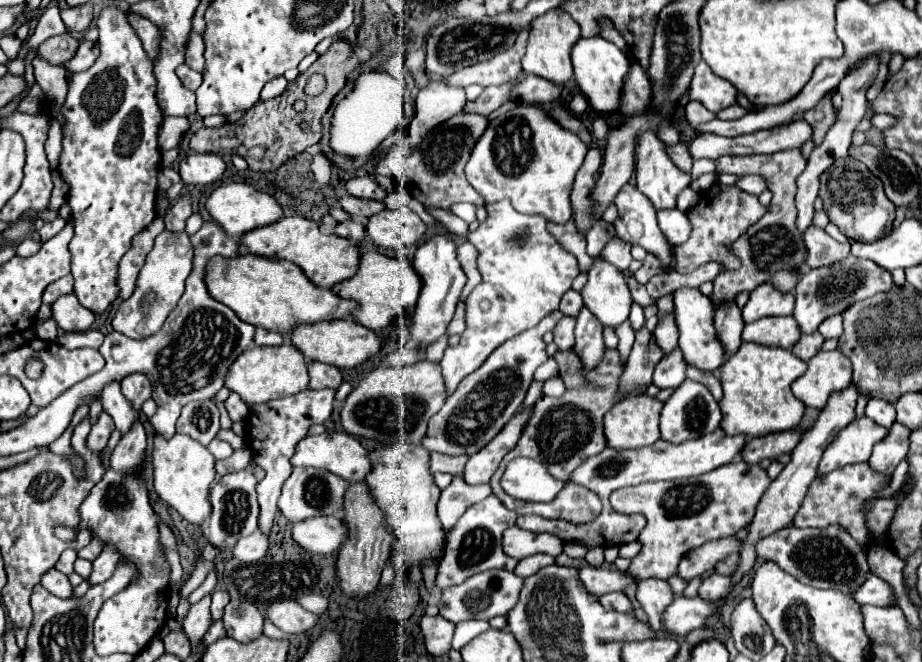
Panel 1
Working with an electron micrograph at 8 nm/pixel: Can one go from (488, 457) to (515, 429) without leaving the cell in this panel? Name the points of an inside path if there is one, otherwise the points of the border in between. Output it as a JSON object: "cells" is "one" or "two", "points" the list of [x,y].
{"cells":"one","points":[[498,442]]}

